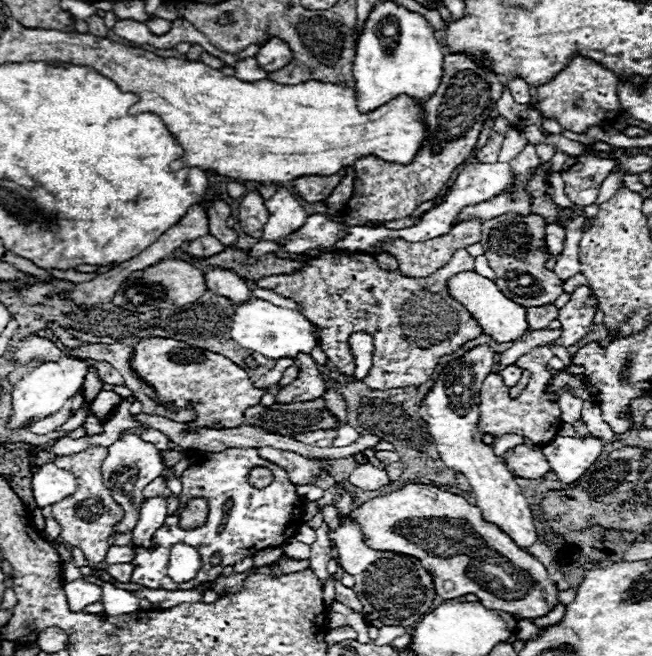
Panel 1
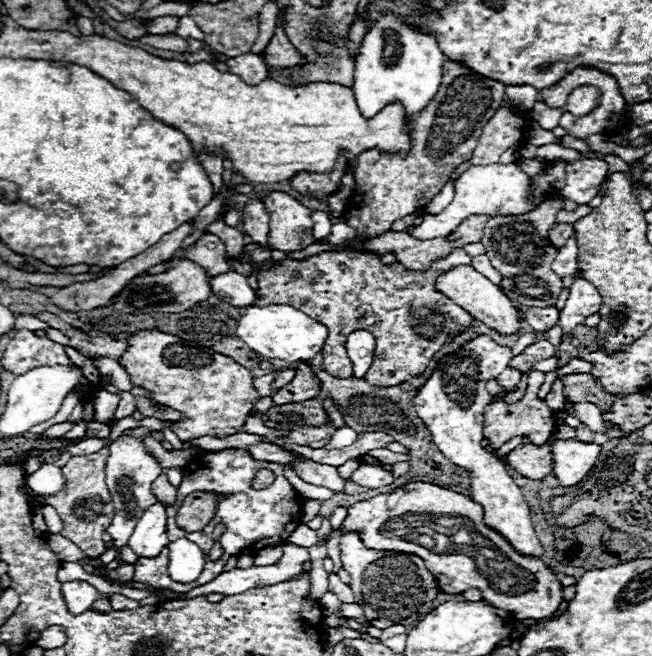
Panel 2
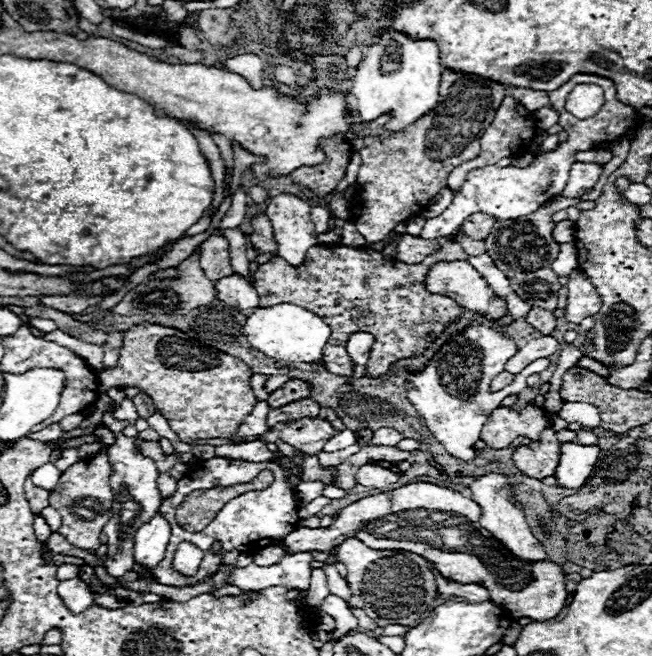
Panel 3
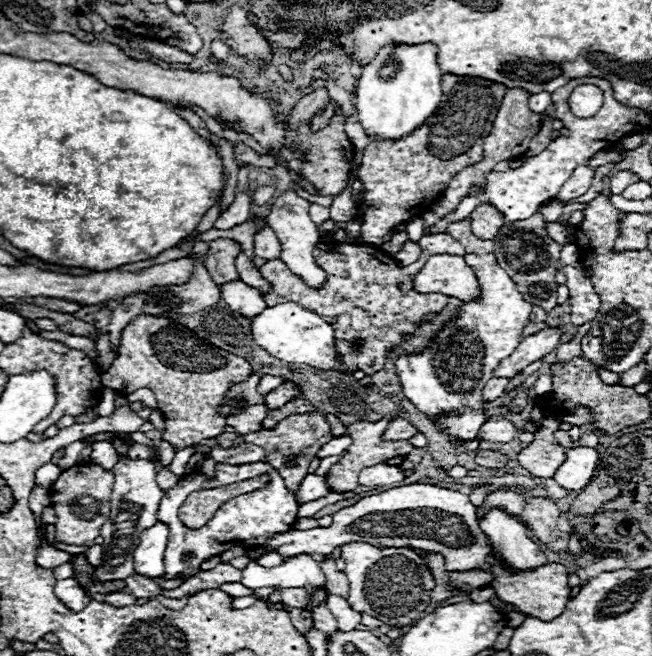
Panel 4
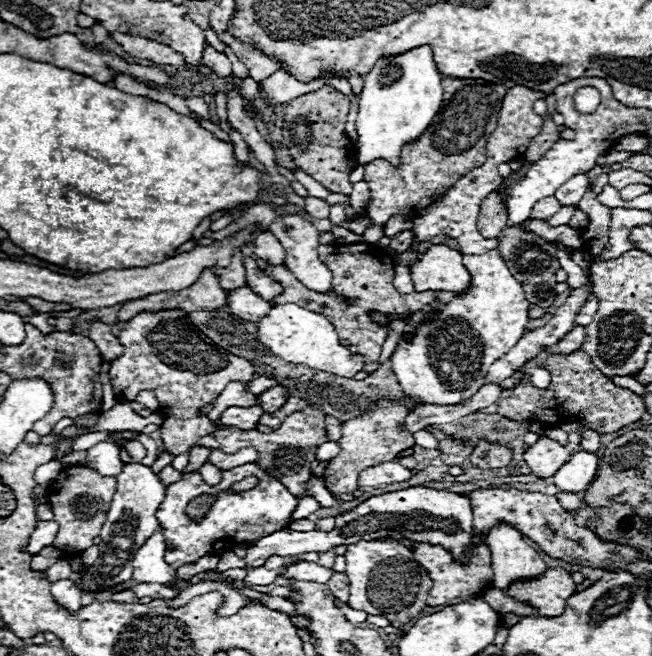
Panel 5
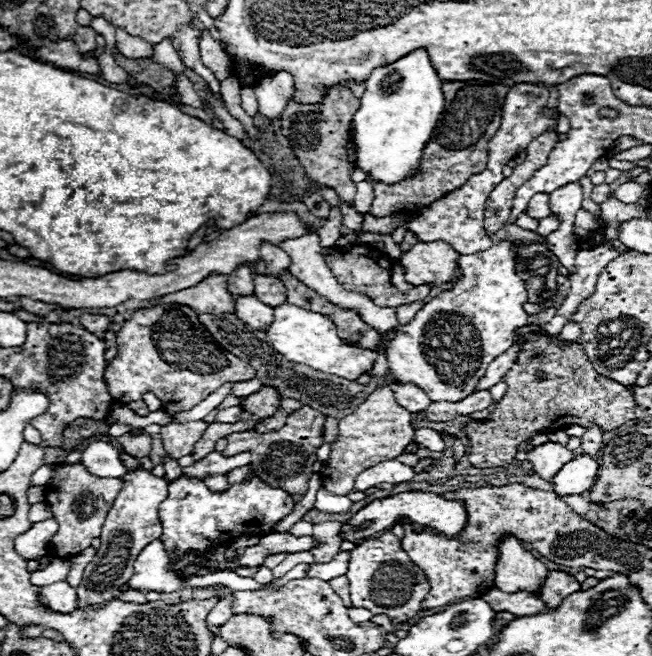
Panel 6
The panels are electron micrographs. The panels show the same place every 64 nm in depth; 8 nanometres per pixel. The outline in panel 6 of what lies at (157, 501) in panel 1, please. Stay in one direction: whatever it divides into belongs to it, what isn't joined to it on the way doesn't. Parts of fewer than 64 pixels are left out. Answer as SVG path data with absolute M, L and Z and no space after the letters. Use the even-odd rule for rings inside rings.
M160 540L150 542L134 562L134 574L128 580L128 586L142 592L174 592L178 588L196 586L194 578L190 582L174 578L168 570L170 558Z

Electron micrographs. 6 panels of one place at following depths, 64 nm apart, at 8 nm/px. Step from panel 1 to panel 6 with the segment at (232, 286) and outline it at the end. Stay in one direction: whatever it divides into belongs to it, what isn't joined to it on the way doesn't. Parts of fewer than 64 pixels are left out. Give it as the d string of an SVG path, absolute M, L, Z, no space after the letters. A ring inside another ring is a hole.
M256 296L236 298L236 316L246 324L250 324L252 328L264 330L274 320L274 308L260 302Z

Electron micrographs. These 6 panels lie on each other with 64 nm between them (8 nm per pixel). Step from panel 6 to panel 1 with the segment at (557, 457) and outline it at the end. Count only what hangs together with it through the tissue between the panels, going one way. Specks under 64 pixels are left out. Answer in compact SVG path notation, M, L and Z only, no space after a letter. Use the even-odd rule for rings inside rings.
M520 444L508 450L500 460L512 470L514 476L520 478L542 478L546 472L550 472L550 464L540 446L530 448L526 444Z

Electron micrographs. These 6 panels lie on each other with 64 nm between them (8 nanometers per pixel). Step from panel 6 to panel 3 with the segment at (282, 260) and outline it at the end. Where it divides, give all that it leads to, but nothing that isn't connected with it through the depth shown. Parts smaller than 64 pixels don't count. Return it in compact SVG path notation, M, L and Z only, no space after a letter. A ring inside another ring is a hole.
M258 216L252 220L252 244L258 254L274 254L278 250L278 244L274 240L274 232L270 226L270 220L266 216Z

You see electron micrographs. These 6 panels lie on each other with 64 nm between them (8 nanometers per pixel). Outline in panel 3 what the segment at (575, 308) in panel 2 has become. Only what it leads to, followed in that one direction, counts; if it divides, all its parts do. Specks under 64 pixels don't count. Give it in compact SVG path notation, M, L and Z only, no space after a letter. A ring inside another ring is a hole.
M576 270L576 272L570 272L568 276L568 304L566 304L566 320L568 322L574 322L574 324L580 324L584 318L588 316L594 316L600 306L602 306L602 300L596 292L596 288L592 286L592 282L584 276L584 272Z

